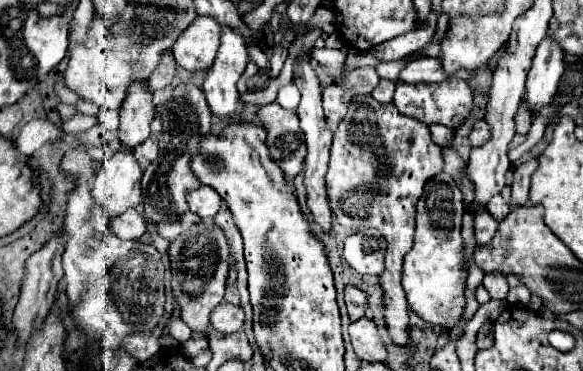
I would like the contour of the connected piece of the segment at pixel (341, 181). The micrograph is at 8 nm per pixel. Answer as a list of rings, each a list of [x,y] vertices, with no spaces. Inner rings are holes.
[[[370,95],[352,101],[330,147],[326,189],[334,219],[342,227],[374,227],[388,243],[386,271],[380,275],[380,287],[384,291],[384,321],[392,343],[398,347],[410,343],[408,303],[400,285],[402,259],[414,243],[416,203],[422,197],[424,185],[442,167],[442,149],[432,141],[430,129],[398,113],[392,103],[380,105]]]

